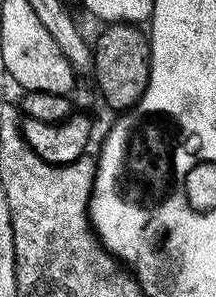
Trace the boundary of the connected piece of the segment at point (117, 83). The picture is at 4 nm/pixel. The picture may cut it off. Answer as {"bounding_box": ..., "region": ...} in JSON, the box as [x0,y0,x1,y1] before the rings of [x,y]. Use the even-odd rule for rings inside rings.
{"bounding_box":[91,22,149,114],"region":[[[113,22],[101,32],[97,44],[92,45],[91,76],[97,79],[97,88],[113,114],[127,112],[143,98],[149,81],[149,38],[138,25]],[[141,31],[141,32],[140,32]]]}

